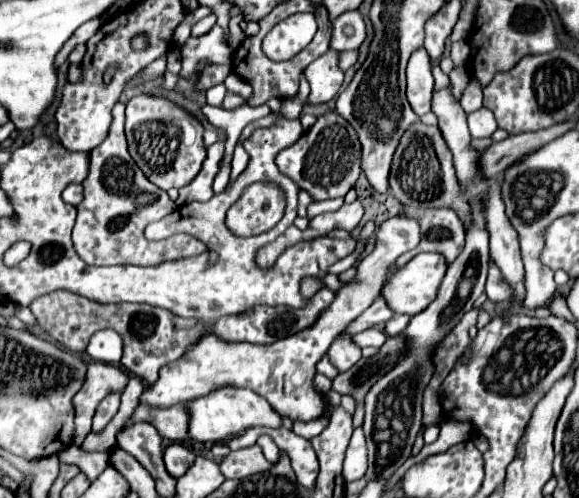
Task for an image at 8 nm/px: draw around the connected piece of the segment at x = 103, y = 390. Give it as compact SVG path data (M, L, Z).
M97 361L89 363L85 383L73 399L73 405L75 405L73 443L75 445L81 445L91 432L92 419L99 403L109 393L123 393L127 383L129 383L129 375L123 373L119 367L97 363Z

